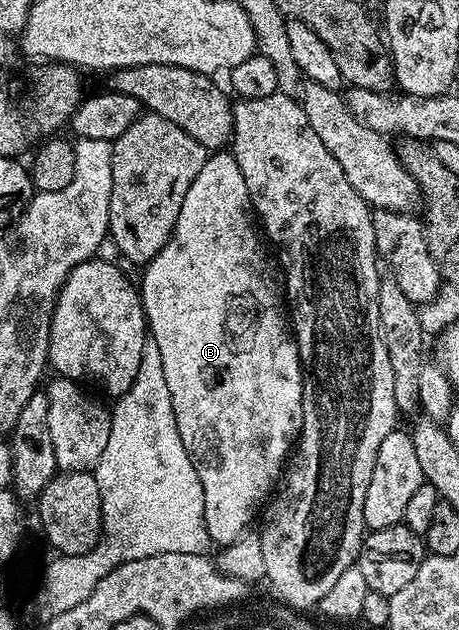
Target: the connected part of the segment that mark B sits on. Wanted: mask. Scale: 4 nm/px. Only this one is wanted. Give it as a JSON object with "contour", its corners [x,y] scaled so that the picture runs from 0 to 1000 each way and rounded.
{"contour":[[[466,241],[451,249],[444,267],[436,267],[436,273],[427,273],[427,286],[418,286],[418,298],[410,298],[410,311],[401,311],[401,324],[392,324],[392,343],[383,349],[383,362],[366,387],[357,387],[357,394],[340,400],[336,411],[318,417],[307,435],[309,494],[318,497],[322,530],[349,552],[366,622],[375,627],[375,654],[383,654],[383,679],[392,686],[392,698],[401,698],[401,711],[444,775],[444,832],[453,838],[460,862],[477,868],[497,867],[542,843],[536,840],[542,838],[545,827],[553,821],[556,824],[564,821],[566,811],[599,783],[619,752],[614,738],[621,737],[623,725],[636,721],[636,710],[647,703],[649,690],[658,686],[658,573],[649,563],[649,544],[641,541],[627,486],[619,478],[619,454],[610,446],[608,424],[593,408],[590,392],[575,383],[558,357],[540,311],[540,292],[532,292],[523,260],[514,260],[508,243]]]}

